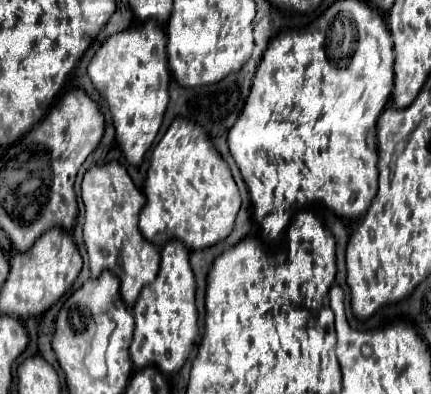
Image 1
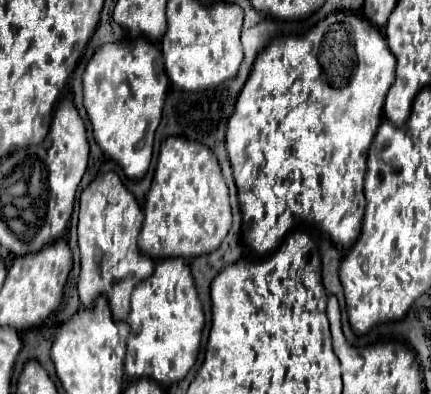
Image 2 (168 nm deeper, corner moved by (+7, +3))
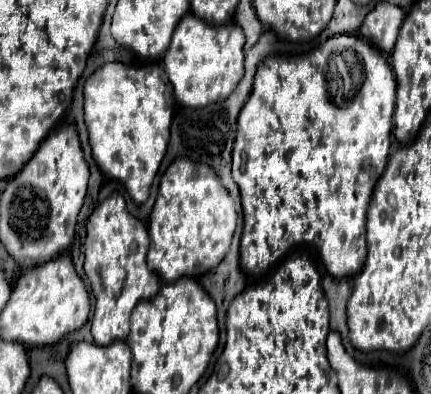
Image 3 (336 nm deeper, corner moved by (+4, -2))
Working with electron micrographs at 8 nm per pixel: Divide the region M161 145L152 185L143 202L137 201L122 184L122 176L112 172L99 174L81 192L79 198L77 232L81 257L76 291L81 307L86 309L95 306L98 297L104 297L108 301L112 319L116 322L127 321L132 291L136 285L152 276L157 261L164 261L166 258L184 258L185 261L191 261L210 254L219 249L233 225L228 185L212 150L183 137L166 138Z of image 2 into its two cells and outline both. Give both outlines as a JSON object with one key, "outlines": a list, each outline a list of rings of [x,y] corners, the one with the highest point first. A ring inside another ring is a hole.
{"outlines":[[[[183,137],[166,138],[161,145],[152,185],[142,202],[145,217],[137,244],[141,253],[155,262],[166,258],[184,258],[185,261],[191,261],[219,249],[233,225],[228,185],[224,181],[218,159],[207,146]]],[[[115,173],[98,175],[80,195],[78,215],[78,244],[80,249],[80,273],[76,291],[81,307],[95,306],[98,297],[108,301],[112,319],[127,321],[131,295],[136,285],[149,278],[156,262],[145,257],[137,244],[144,223],[142,202],[121,182],[122,176]]]]}

